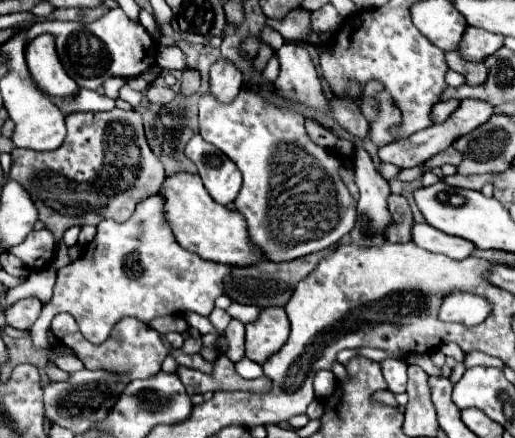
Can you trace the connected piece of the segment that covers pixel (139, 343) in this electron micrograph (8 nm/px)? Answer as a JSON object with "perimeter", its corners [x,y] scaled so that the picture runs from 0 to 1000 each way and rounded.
{"perimeter":[[[115,715],[115,724],[103,728],[99,737],[99,760],[126,788],[134,792],[150,820],[161,824],[161,833],[169,842],[208,842],[208,847],[223,847],[239,861],[247,861],[247,870],[258,865],[285,865],[301,852],[313,847],[313,829],[317,829],[317,847],[336,852],[344,847],[344,824],[336,815],[324,815],[328,801],[324,792],[313,783],[313,769],[301,751],[293,751],[285,737],[266,733],[262,724],[239,724],[216,756],[212,774],[204,779],[204,788],[181,788],[173,783],[157,760],[153,747],[146,742],[146,728],[134,715]]]}

